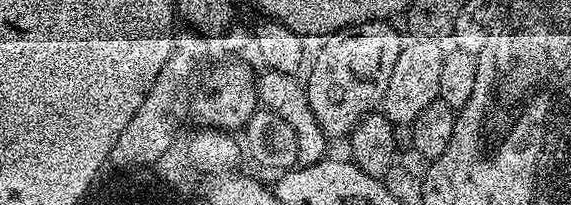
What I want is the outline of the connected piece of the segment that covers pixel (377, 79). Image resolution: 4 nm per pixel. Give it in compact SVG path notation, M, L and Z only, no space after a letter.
M387 20L366 21L348 29L340 29L336 33L327 34L323 38L323 45L319 49L313 63L311 60L309 77L305 80L307 97L310 99L311 111L318 120L325 134L330 139L349 136L356 125L368 113L373 112L384 100L387 84L390 83L391 72L401 54L404 39L397 29Z

